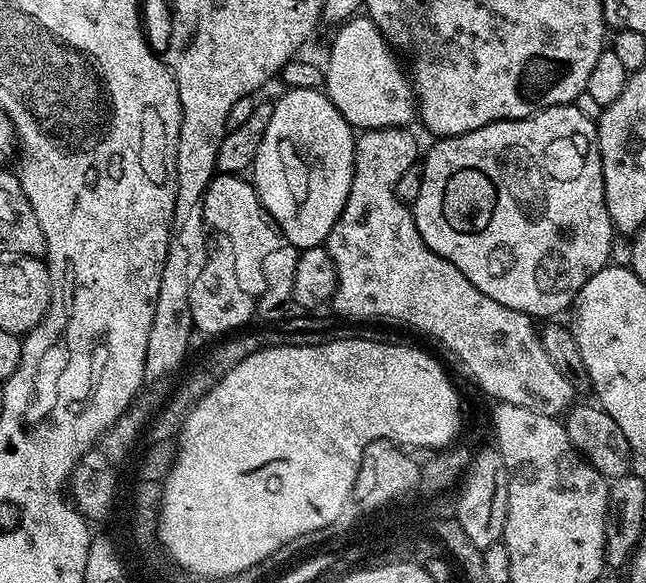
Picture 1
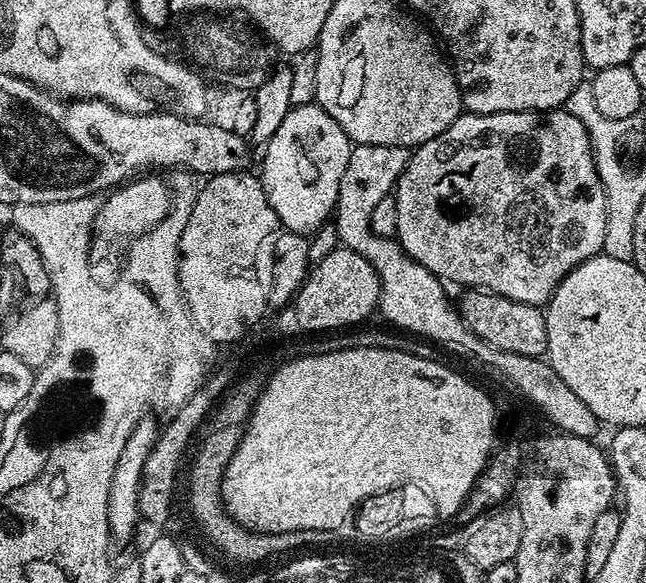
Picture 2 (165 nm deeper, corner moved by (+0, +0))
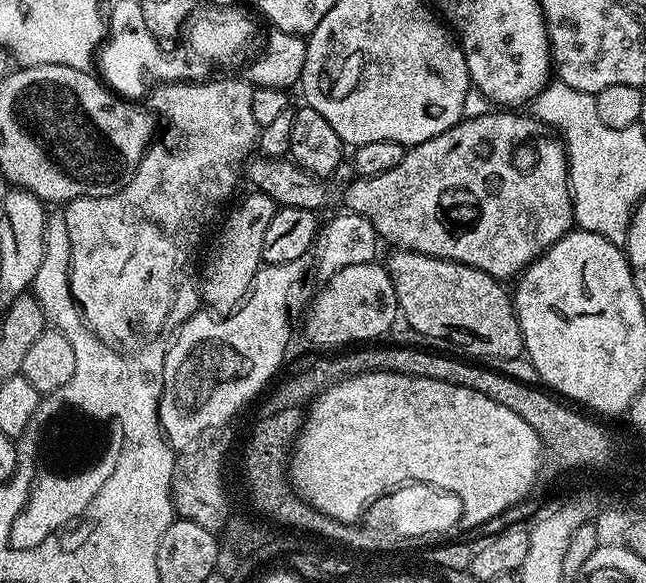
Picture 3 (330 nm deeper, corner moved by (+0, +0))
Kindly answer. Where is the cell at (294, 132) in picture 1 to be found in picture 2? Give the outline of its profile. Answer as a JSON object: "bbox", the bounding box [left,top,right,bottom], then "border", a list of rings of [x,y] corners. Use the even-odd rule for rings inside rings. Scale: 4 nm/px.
{"bbox":[262,102,353,234],"border":[[[315,102],[295,105],[286,114],[282,126],[278,126],[274,138],[270,138],[263,149],[262,179],[276,220],[284,223],[287,231],[312,234],[329,223],[336,211],[338,186],[353,147],[342,126],[338,126],[338,122]]]}

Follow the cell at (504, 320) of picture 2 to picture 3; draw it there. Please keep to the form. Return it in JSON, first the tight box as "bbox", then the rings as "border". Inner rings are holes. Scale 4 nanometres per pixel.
{"bbox":[386,250,525,362],"border":[[[403,250],[393,253],[386,260],[386,267],[394,282],[394,294],[398,298],[403,323],[429,341],[449,340],[462,351],[469,352],[464,354],[484,362],[499,362],[525,355],[516,305],[509,289],[507,292],[501,281],[474,266],[453,260]]]}

